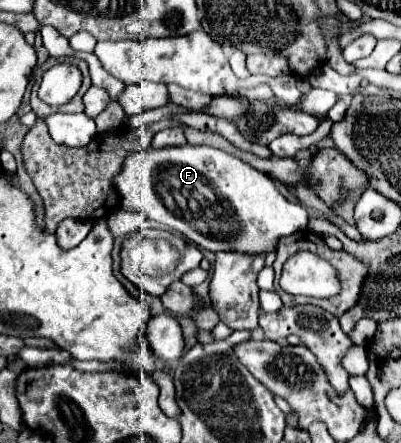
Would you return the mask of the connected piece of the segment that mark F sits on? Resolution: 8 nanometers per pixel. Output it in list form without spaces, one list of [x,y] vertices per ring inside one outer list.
[[[184,144],[166,146],[162,150],[136,150],[124,158],[124,166],[112,182],[120,194],[122,210],[140,212],[142,216],[174,232],[180,232],[196,246],[210,252],[236,250],[244,254],[266,254],[276,248],[278,238],[284,238],[308,226],[308,210],[302,204],[286,200],[266,174],[240,162],[236,156],[212,146]]]

